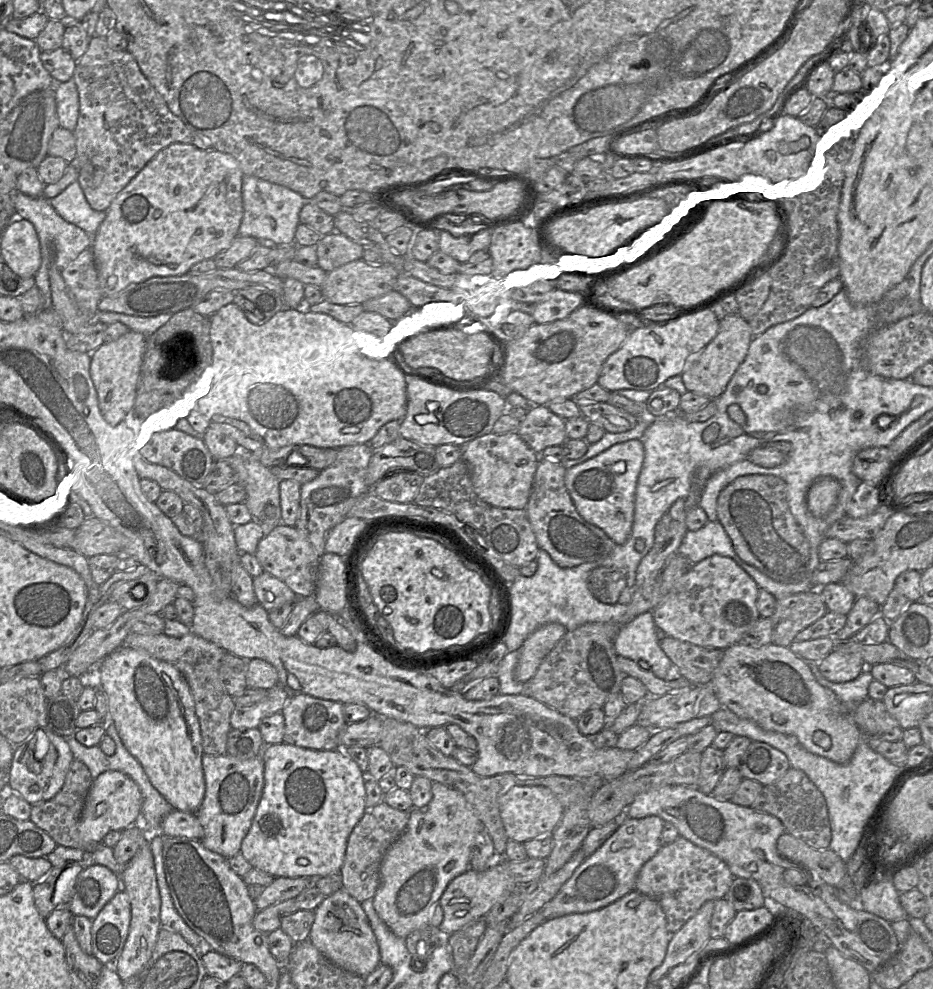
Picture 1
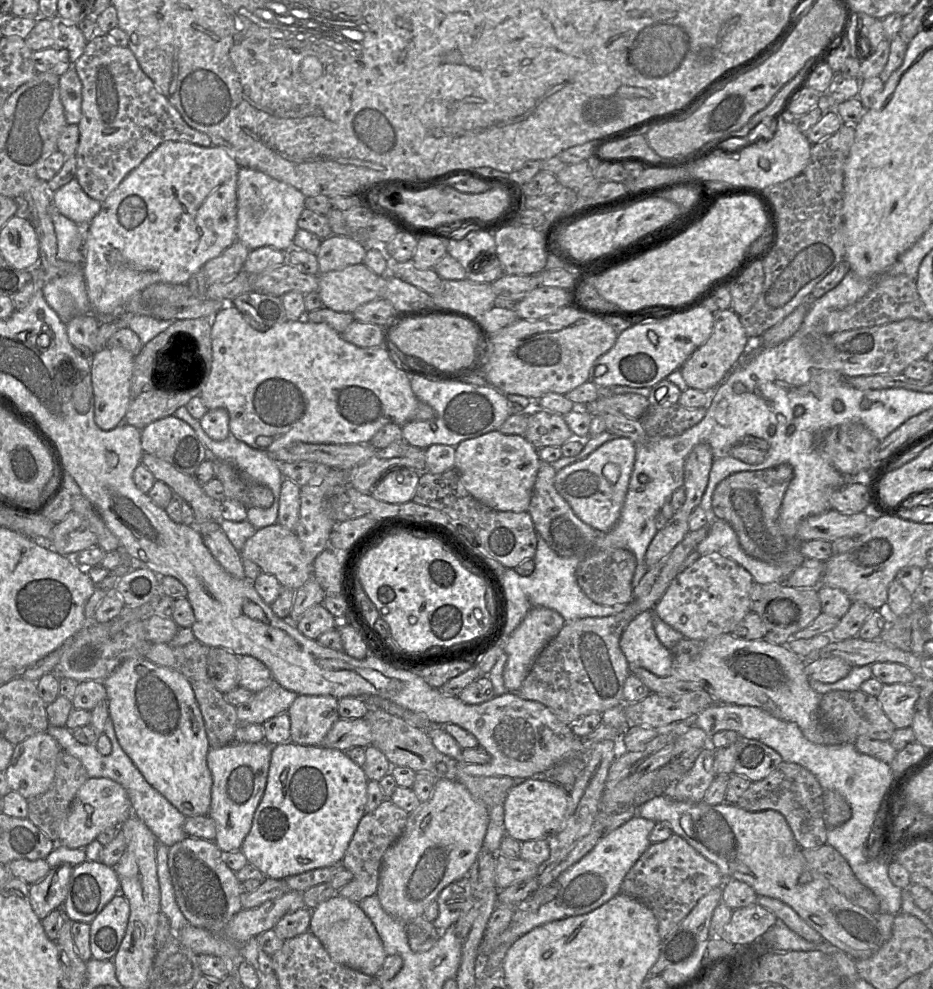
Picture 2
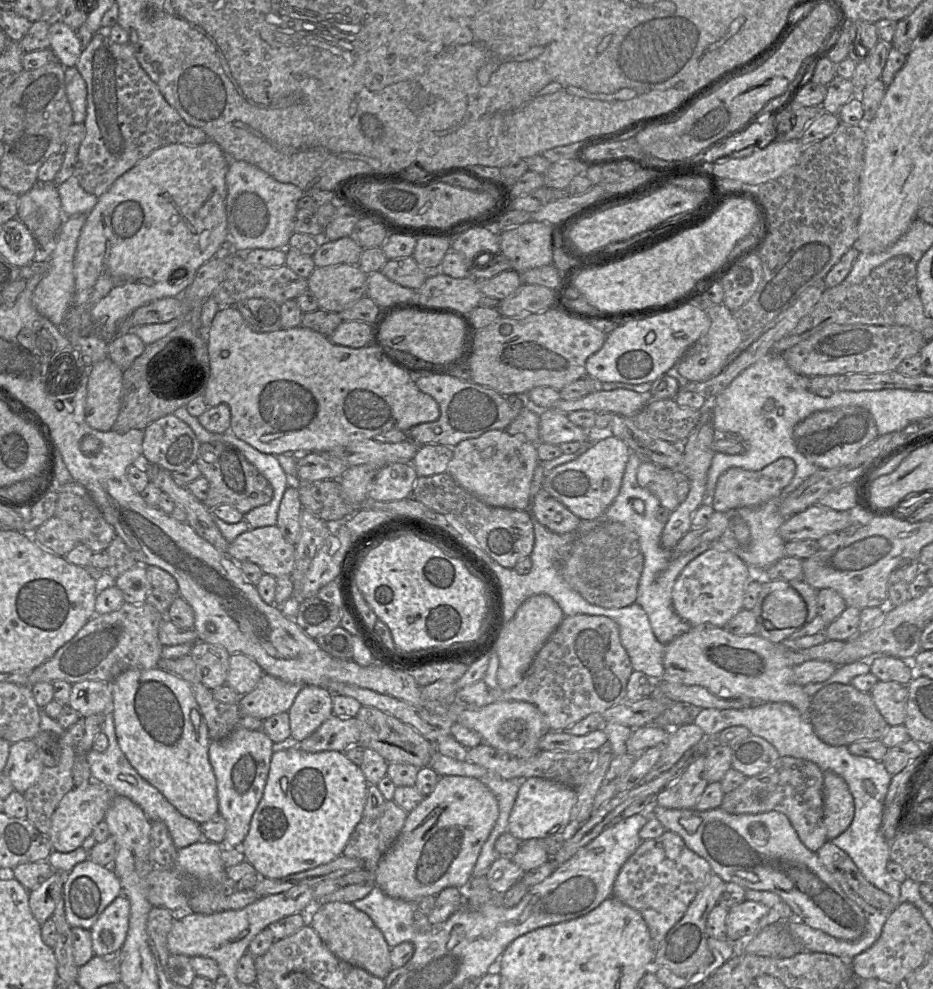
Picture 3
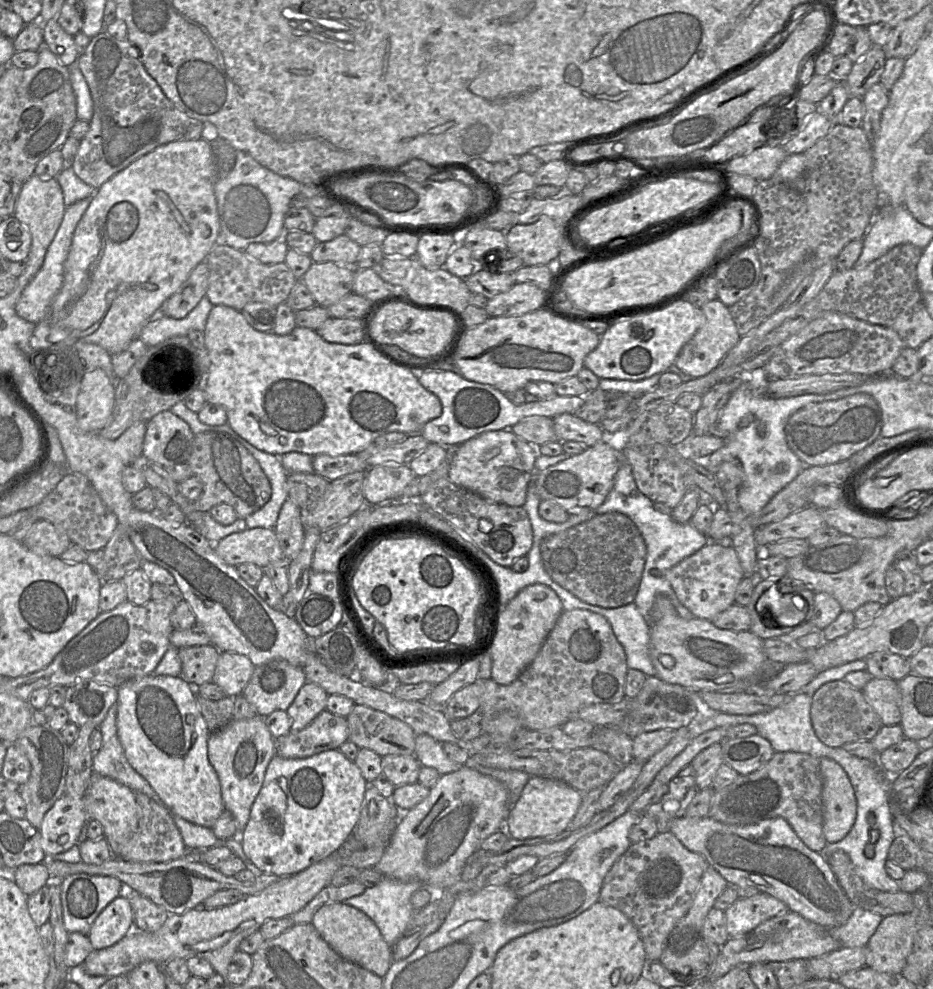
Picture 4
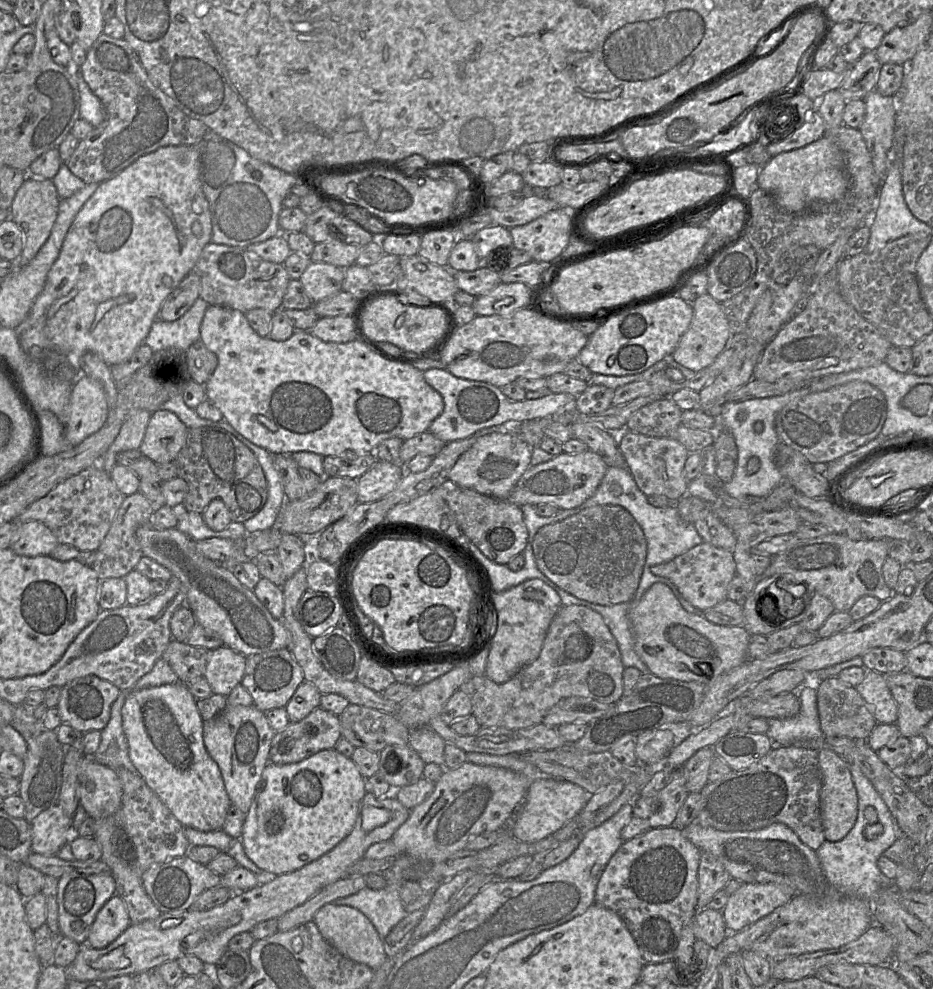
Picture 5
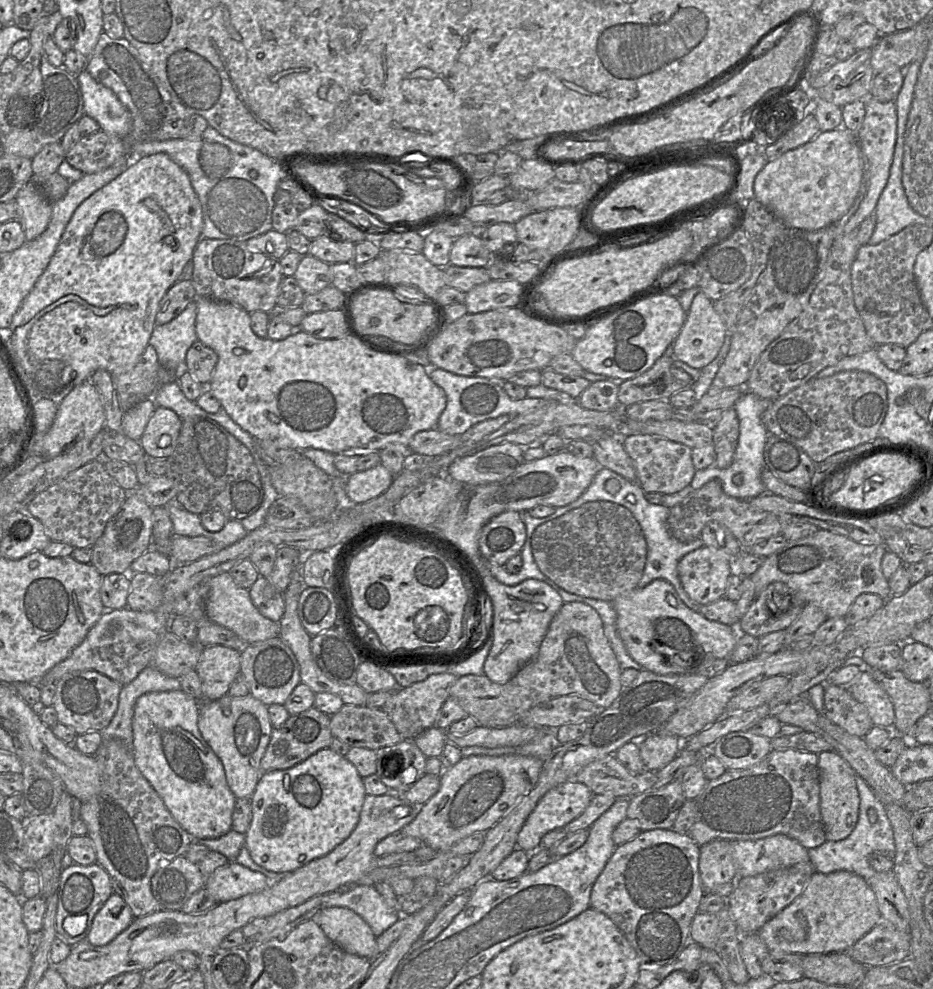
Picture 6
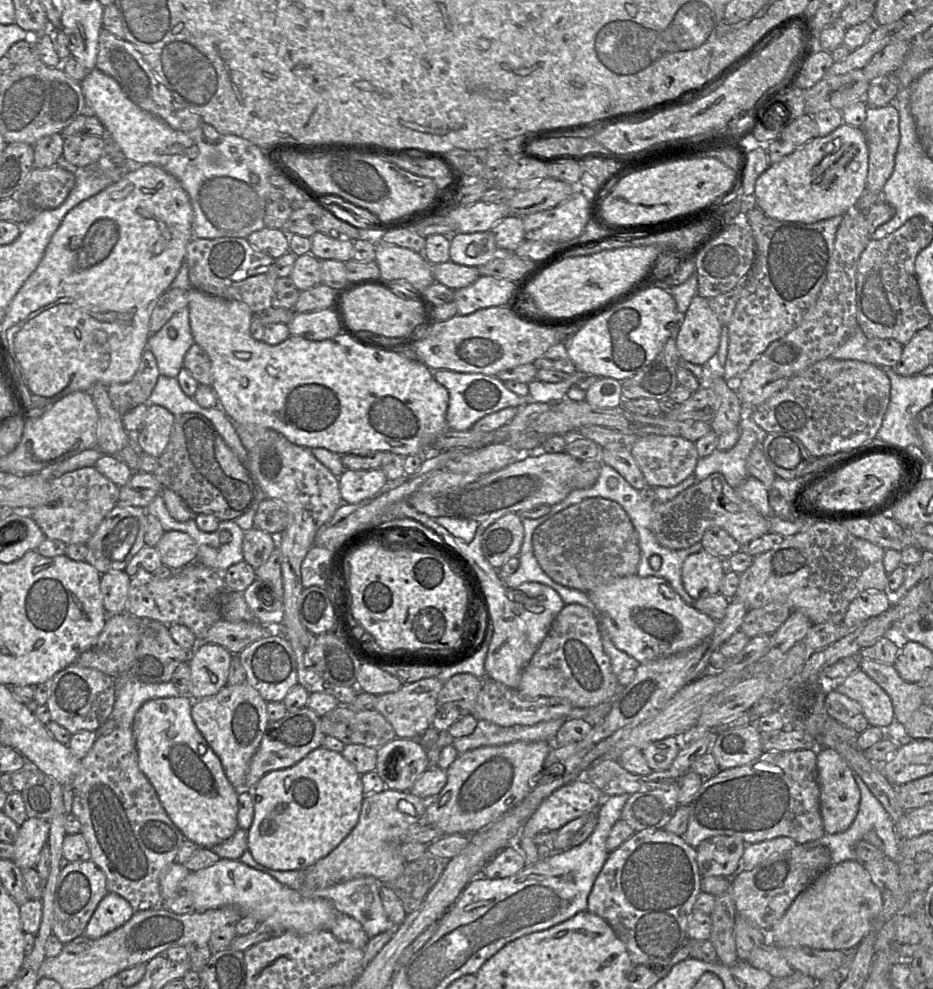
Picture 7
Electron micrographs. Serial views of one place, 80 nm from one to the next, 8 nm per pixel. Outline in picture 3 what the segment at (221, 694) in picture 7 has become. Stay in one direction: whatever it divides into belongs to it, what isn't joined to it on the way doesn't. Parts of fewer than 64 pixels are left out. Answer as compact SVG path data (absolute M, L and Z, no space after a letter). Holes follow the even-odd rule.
M236 727L226 738L210 741L208 759L216 778L218 814L226 821L222 847L240 847L246 837L252 815L262 798L276 748L262 729L251 731Z

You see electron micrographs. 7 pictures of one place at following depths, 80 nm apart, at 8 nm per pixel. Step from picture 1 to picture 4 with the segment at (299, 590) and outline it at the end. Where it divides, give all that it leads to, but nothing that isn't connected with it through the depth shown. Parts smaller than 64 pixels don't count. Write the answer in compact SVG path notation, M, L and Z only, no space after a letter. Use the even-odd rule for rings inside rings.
M252 528L236 532L214 544L216 553L228 564L253 563L260 568L268 565L287 566L274 529Z

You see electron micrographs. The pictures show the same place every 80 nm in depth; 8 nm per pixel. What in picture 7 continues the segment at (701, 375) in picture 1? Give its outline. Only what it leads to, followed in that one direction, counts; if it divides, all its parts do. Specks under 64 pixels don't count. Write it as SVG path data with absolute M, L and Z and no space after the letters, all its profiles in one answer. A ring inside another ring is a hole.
M695 295L676 336L680 357L693 364L704 365L717 354L721 332L722 324L708 300Z

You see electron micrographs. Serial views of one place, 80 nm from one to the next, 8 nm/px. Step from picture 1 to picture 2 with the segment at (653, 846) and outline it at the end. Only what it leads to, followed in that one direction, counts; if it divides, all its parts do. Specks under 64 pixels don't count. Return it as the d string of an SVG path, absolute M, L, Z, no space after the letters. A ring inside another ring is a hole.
M635 815L617 829L603 835L582 859L551 884L539 887L518 905L509 927L499 936L499 944L515 942L545 923L591 912L621 893L624 877L651 844L649 834L655 824L652 820Z

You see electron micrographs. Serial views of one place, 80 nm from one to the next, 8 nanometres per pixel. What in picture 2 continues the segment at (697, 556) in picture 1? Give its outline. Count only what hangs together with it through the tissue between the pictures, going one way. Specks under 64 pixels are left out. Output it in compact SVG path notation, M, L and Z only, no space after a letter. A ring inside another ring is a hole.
M715 519L709 522L707 536L696 546L700 556L713 552L734 561L734 552L738 550L738 538L733 528L724 520Z

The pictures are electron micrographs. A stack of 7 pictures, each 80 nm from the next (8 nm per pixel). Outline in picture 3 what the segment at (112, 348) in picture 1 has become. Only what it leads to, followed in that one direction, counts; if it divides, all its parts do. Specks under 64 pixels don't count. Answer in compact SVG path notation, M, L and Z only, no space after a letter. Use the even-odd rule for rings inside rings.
M109 357L91 366L85 405L85 420L90 427L112 430L121 407L123 372Z

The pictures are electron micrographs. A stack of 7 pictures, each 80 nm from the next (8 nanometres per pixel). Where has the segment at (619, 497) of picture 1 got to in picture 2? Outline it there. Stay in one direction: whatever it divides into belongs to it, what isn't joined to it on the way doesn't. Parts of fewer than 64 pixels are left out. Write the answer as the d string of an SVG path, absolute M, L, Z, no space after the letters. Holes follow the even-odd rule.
M628 438L604 443L585 459L559 470L554 485L576 516L598 533L608 533L617 523L634 467L636 444Z

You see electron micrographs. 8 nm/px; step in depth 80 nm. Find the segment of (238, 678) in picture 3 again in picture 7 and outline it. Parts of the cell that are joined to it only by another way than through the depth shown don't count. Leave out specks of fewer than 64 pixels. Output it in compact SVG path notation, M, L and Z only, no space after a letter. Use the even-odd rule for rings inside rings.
M198 643L188 660L192 700L215 695L226 686L232 657L233 654L219 644Z

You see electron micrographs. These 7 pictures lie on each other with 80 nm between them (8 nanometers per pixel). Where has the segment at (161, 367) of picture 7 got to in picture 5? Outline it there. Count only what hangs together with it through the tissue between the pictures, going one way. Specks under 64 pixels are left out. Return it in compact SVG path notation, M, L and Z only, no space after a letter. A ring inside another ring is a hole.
M200 297L192 307L175 321L157 318L144 340L153 352L175 348L186 352L189 346L200 339L200 326L208 303Z

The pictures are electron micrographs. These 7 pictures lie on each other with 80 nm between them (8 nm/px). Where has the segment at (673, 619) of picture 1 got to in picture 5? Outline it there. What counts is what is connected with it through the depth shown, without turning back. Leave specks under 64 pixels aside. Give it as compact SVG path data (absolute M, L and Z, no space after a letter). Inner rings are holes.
M704 542L667 563L652 566L650 570L656 576L669 579L681 595L700 612L727 598L728 586L736 575L733 553Z

